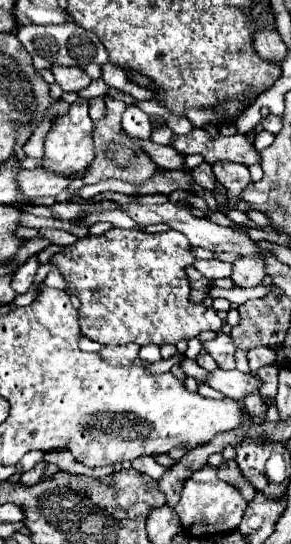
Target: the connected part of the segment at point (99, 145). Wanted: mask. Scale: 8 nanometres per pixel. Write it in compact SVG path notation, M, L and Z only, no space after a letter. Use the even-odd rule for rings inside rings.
M106 98L106 108L108 108L106 120L96 124L96 136L98 136L98 138L94 138L96 158L90 164L88 172L84 174L84 184L96 184L104 178L122 178L132 184L142 184L146 178L156 174L158 166L138 146L134 146L128 138L120 136L120 128L122 128L120 120L122 120L122 114L128 108L128 104L122 100L116 100L116 98Z

